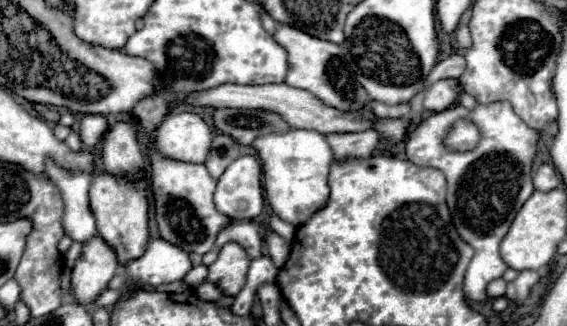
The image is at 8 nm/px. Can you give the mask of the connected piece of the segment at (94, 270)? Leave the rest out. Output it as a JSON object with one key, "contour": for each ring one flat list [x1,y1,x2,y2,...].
{"contour":[[94,234,82,244,82,254,72,268,72,298,76,302,92,302,102,294,110,278,118,272,116,250,104,242,100,234]]}

